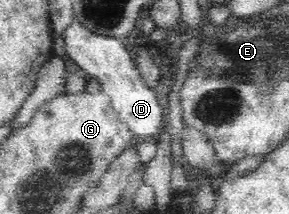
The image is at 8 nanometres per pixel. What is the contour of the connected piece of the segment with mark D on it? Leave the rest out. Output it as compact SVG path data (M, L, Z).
M76 19L65 30L63 38L66 44L66 58L75 61L80 69L99 80L101 92L111 100L111 108L135 138L159 137L165 128L162 93L146 86L141 73L135 69L122 39L94 34Z

